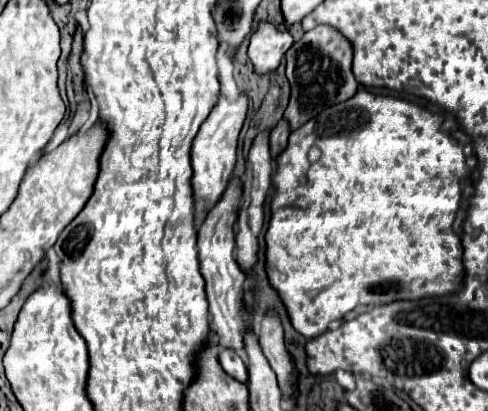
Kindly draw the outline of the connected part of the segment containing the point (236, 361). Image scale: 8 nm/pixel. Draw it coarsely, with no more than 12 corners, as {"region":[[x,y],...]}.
{"region":[[221,348],[223,370],[239,382],[247,382],[247,366],[235,350]]}

